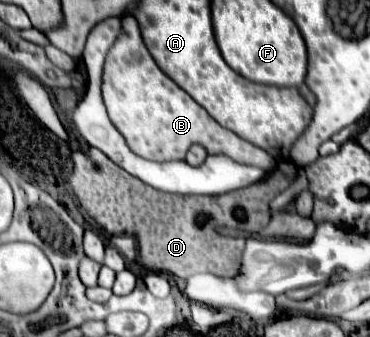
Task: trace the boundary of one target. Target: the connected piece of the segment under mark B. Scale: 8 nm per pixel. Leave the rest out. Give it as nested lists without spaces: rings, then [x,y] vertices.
[[[133,16],[121,18],[121,32],[107,52],[107,78],[103,86],[103,100],[115,128],[125,136],[129,148],[147,160],[183,160],[193,144],[201,144],[207,154],[225,154],[239,164],[249,164],[269,172],[275,168],[273,156],[265,150],[245,142],[231,130],[219,126],[203,106],[199,106],[185,90],[181,90],[167,74],[159,70],[149,50],[141,40],[137,20]]]

